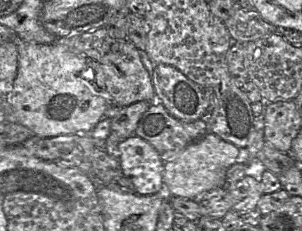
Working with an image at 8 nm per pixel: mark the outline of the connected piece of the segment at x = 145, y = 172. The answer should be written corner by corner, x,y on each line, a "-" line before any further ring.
137,135
119,142
119,161
124,176
128,177
138,195
159,193
163,187
164,164
157,150

